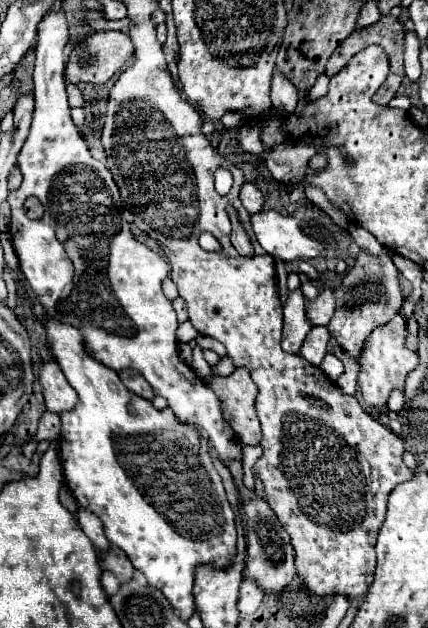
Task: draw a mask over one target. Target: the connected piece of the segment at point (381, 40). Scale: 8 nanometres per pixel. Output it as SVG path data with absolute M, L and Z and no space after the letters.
M383 16L379 22L375 22L375 24L367 26L367 28L355 30L355 32L339 46L339 50L335 50L333 56L329 58L327 70L325 70L327 76L337 74L337 72L347 64L347 60L349 60L351 56L355 56L359 50L363 50L365 46L369 46L369 44L379 44L379 46L383 46L383 48L387 50L387 54L389 54L389 58L391 58L391 78L387 78L387 80L383 82L383 86L375 92L375 98L373 98L373 100L375 100L377 104L387 104L387 102L395 96L401 80L405 78L405 72L403 72L403 34L405 34L405 28L403 28L403 24L401 24L395 16Z

